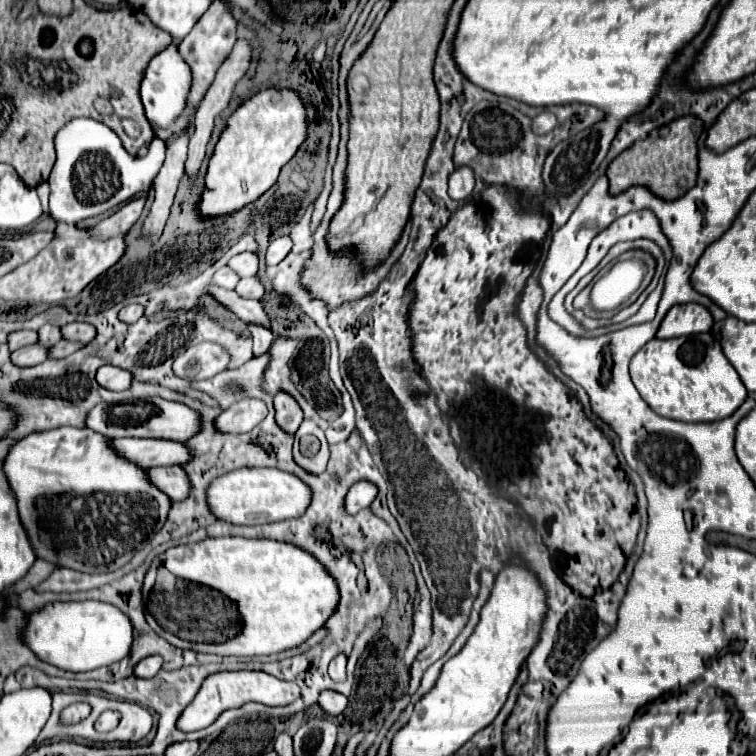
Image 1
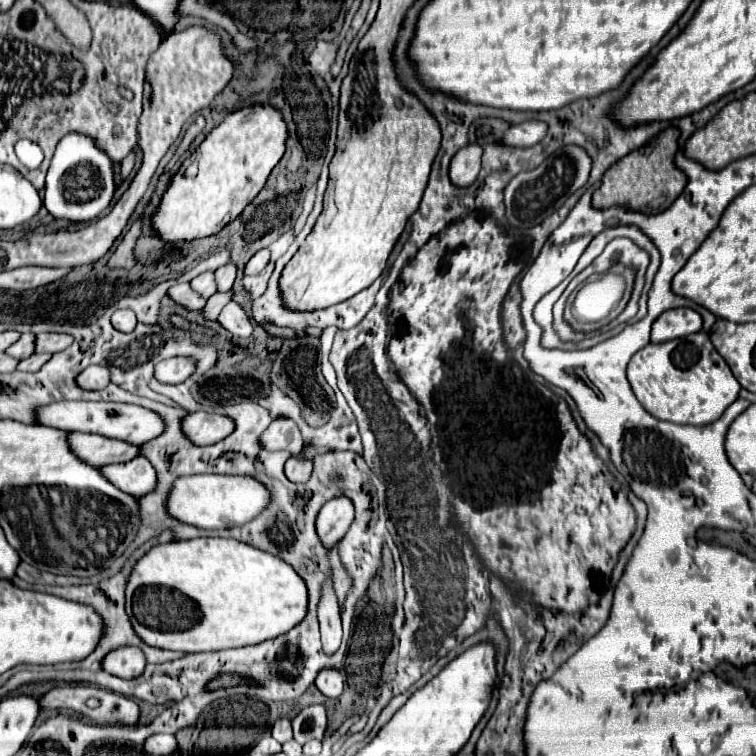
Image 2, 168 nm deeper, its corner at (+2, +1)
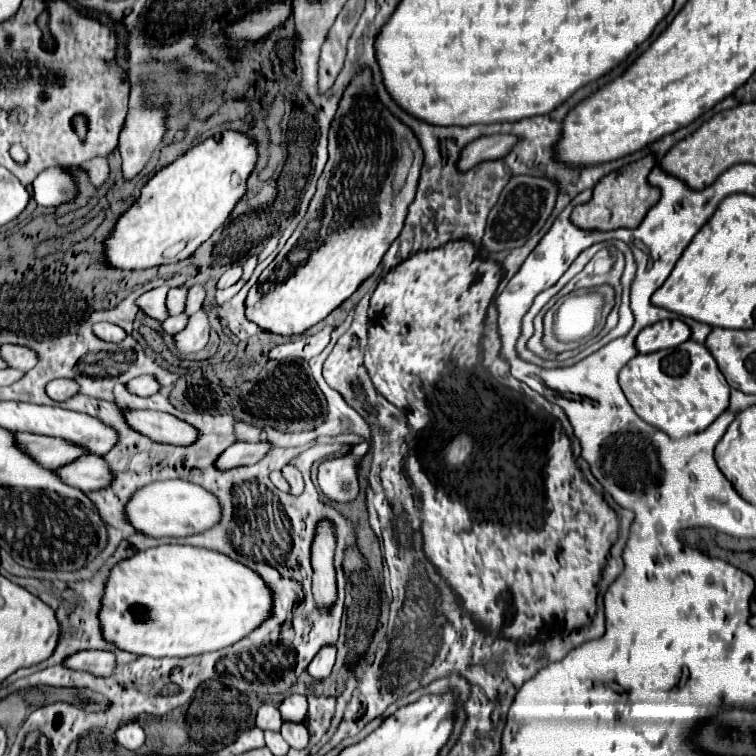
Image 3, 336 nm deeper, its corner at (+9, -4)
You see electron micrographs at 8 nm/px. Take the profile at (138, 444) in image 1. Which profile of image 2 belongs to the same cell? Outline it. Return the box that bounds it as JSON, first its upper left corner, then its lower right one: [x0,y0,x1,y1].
[69,433,141,467]

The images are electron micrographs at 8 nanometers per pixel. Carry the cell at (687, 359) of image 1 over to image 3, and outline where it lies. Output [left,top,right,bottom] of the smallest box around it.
[620,340,730,438]

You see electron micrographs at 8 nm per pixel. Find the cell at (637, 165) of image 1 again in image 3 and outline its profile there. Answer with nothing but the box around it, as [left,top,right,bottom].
[570,156,660,230]

